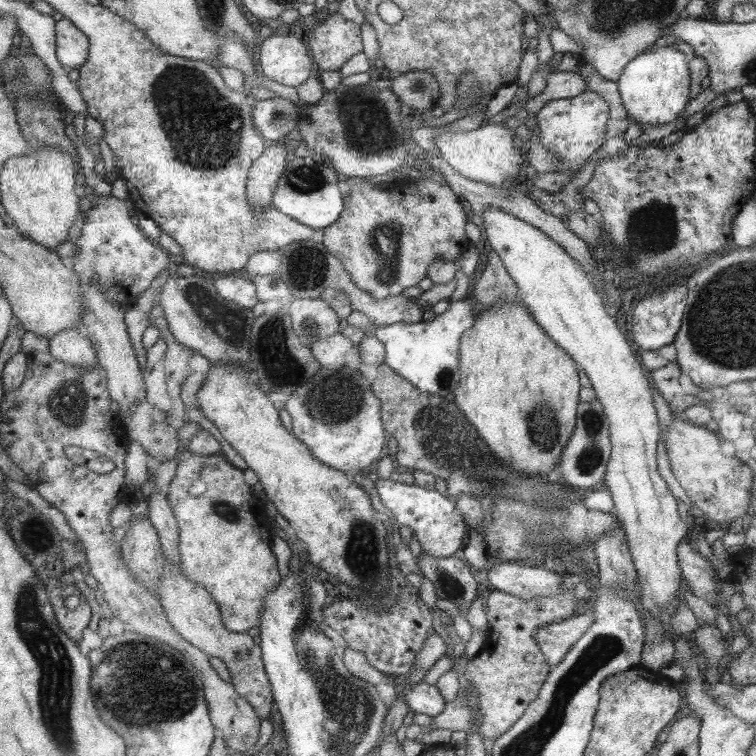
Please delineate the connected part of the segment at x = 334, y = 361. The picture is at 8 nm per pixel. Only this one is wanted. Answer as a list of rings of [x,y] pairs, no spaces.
[[[337,332],[324,339],[313,341],[307,348],[321,367],[337,369],[345,365],[345,352],[353,346],[355,345],[348,338]]]

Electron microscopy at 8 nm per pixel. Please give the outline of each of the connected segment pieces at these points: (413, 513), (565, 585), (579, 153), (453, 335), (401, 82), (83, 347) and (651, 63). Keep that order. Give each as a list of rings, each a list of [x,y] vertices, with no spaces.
[[[380,477],[373,481],[373,486],[377,491],[381,504],[385,506],[385,510],[393,514],[397,525],[407,526],[411,530],[422,552],[433,556],[433,558],[447,558],[447,556],[451,556],[453,552],[457,552],[459,548],[462,548],[463,537],[469,528],[464,523],[463,517],[455,507],[452,498],[446,494],[440,494],[435,489],[427,490],[414,484],[403,484],[396,480],[383,480]]]
[[[564,574],[561,579],[561,591],[557,595],[520,599],[513,594],[497,590],[489,592],[483,600],[489,621],[480,652],[469,659],[465,667],[465,680],[475,686],[476,706],[481,719],[477,725],[477,734],[485,740],[496,740],[523,715],[537,697],[541,685],[550,673],[550,668],[536,646],[535,631],[551,622],[557,622],[572,616],[580,607],[575,603],[573,587],[581,579],[580,575]]]
[[[587,86],[579,96],[573,98],[557,98],[557,100],[549,100],[536,112],[536,126],[538,126],[534,139],[542,144],[542,146],[551,153],[555,159],[559,160],[559,168],[555,172],[567,172],[569,179],[574,177],[575,173],[583,167],[589,156],[593,155],[603,144],[605,140],[605,128],[609,114],[609,106],[607,102],[591,92]]]
[[[465,300],[450,302],[449,309],[431,321],[396,322],[375,329],[375,337],[385,350],[384,363],[417,390],[444,397],[460,384],[460,341],[473,326],[473,306]]]
[[[407,70],[392,74],[389,89],[405,107],[431,110],[439,98],[439,84],[427,70]]]
[[[76,326],[61,330],[57,336],[48,339],[48,350],[53,358],[70,365],[98,366],[91,343],[83,337]]]
[[[667,45],[642,51],[624,66],[616,85],[621,103],[633,122],[661,126],[679,116],[691,98],[687,65],[683,54]]]

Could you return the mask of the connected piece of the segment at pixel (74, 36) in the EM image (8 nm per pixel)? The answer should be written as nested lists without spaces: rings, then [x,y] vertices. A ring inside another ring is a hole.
[[[67,17],[55,24],[55,58],[65,68],[78,68],[87,58],[87,37]]]

